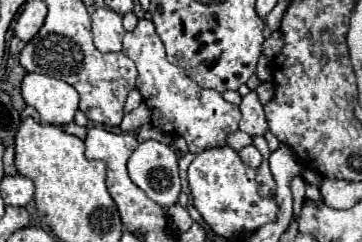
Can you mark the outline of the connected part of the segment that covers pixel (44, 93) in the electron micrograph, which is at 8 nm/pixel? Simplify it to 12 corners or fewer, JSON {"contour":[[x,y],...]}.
{"contour":[[26,73],[22,97],[42,123],[74,121],[80,99],[68,83]]}

